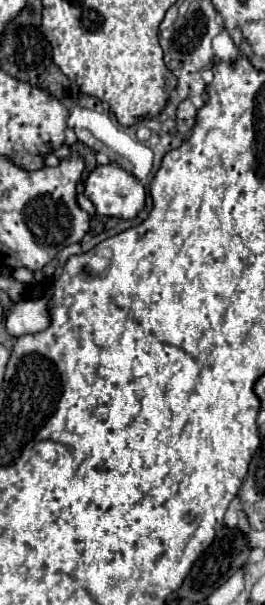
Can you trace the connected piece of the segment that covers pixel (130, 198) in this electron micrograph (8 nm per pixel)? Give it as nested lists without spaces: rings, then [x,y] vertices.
[[[114,163],[98,165],[90,173],[84,195],[96,205],[98,215],[120,217],[124,221],[134,219],[146,201],[142,183]]]

